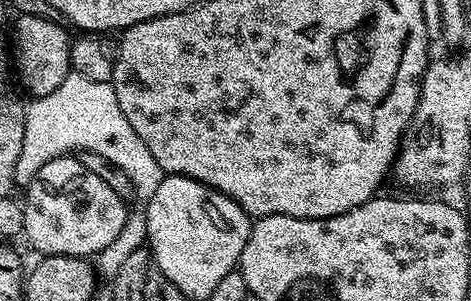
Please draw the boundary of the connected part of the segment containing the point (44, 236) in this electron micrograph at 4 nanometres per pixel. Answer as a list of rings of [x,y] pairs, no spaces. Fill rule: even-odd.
[[[72,155],[55,157],[46,163],[46,167],[42,167],[42,171],[38,171],[36,178],[26,186],[26,193],[23,236],[28,237],[37,254],[46,257],[95,258],[114,243],[130,216],[126,201]]]

